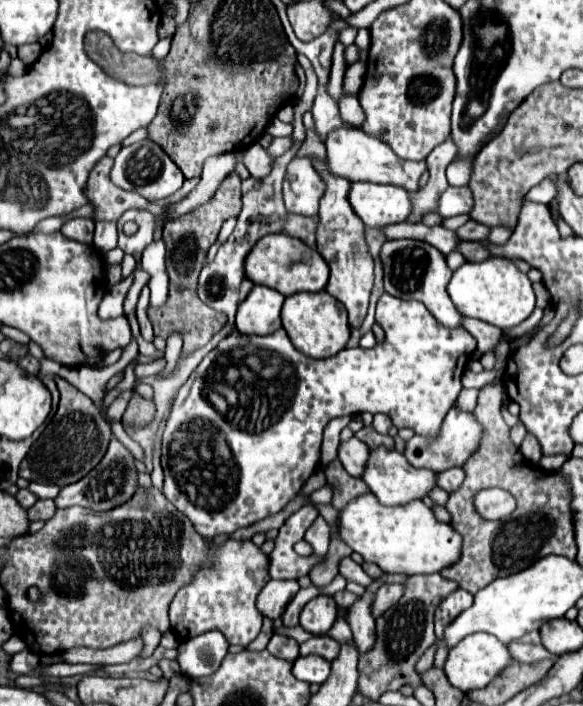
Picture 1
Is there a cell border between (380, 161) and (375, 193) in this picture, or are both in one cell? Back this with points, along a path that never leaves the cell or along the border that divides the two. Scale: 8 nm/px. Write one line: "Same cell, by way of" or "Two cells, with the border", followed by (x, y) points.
Two cells, with the border (352, 183), (363, 181), (372, 182), (375, 184), (392, 184), (404, 188), (405, 190), (407, 190), (407, 192), (410, 192), (411, 194)

